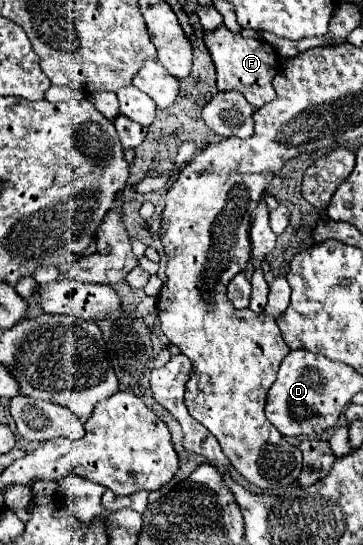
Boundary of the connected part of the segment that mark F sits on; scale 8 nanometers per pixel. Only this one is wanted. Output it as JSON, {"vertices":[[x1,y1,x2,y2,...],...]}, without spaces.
{"vertices":[[225,26,203,32,203,44,209,50,211,60,215,64,219,92,229,92,229,90,241,92,249,100,249,104,253,104,255,110,277,98,271,80,279,70,279,56,273,46,269,46,259,38,245,38,239,32,227,30]]}

